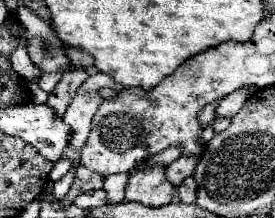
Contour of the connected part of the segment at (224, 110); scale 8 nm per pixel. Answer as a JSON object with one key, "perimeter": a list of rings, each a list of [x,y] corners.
{"perimeter":[[[244,87],[244,89],[238,89],[236,93],[226,95],[226,97],[218,103],[218,107],[216,107],[216,117],[234,117],[234,115],[242,109],[244,101],[248,99],[248,95],[250,95],[252,91],[254,91],[254,87]]]}

